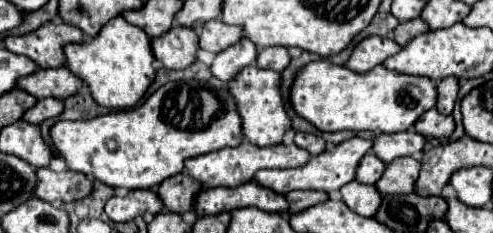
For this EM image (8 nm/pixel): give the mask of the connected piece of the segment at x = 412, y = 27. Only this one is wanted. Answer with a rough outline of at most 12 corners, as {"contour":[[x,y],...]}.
{"contour":[[420,18],[394,28],[394,42],[404,46],[410,36],[428,32]]}

